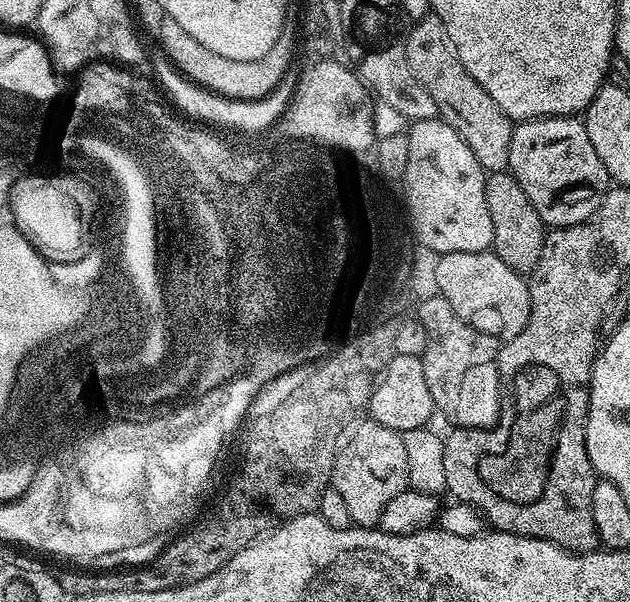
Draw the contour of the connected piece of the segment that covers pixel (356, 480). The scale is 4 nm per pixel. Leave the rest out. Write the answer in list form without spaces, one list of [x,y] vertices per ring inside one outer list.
[[[363,418],[356,433],[352,433],[352,441],[342,446],[341,453],[336,457],[332,480],[332,489],[344,497],[353,526],[377,528],[388,501],[409,485],[408,456],[404,453],[401,434],[372,418]]]

